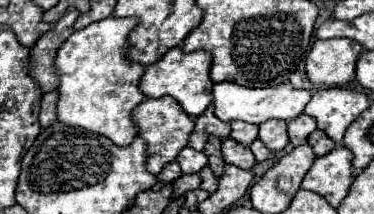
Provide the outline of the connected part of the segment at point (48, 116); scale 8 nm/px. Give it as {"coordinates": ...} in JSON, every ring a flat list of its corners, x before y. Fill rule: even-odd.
{"coordinates":[[45,93,41,99,41,113,39,113,39,125,41,127,49,127,51,123,57,121,55,117,55,101,57,101,57,93]]}

